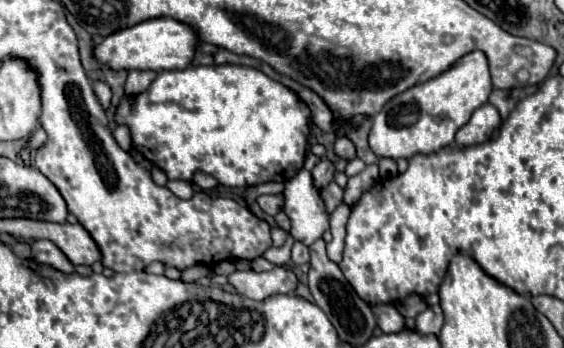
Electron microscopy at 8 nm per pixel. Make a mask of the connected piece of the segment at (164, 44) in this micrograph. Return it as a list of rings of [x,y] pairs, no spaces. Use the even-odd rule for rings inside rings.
[[[173,18],[145,20],[133,28],[119,30],[95,46],[95,56],[113,70],[183,70],[193,62],[199,34]]]

